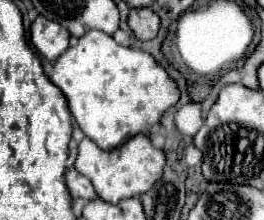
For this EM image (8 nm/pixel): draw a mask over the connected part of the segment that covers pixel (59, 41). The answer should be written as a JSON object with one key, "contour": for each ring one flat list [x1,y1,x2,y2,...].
{"contour":[[37,16,31,24,31,42,47,60,57,60,57,56,69,48,71,36,61,24,45,16]]}

